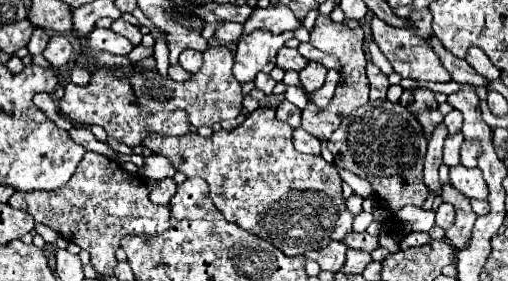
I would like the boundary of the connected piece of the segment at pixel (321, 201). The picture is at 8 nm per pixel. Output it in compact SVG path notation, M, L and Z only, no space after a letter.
M259 108L247 114L247 120L231 132L221 130L211 134L209 138L203 138L197 132L189 132L185 136L151 134L141 142L141 146L149 148L155 154L161 152L187 178L203 178L209 184L209 196L213 204L229 222L271 242L287 256L299 256L309 250L319 250L333 240L343 240L351 232L353 214L345 206L341 178L335 166L327 164L321 156L299 154L293 148L291 132L293 128L289 124L277 120L275 110Z

